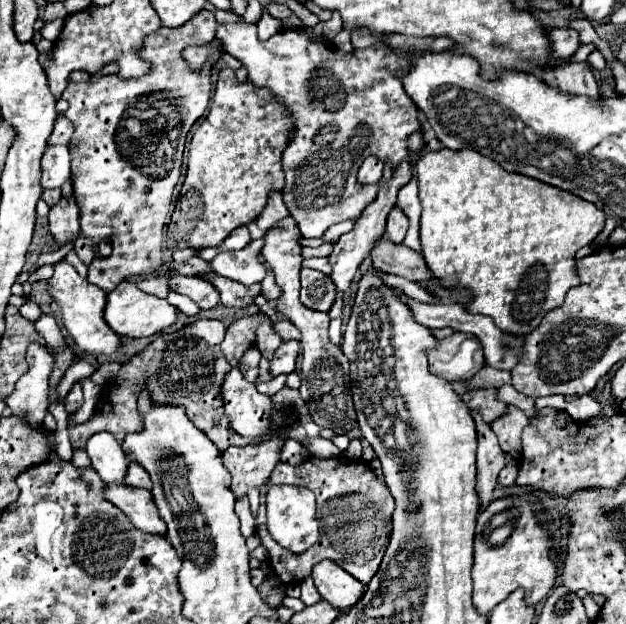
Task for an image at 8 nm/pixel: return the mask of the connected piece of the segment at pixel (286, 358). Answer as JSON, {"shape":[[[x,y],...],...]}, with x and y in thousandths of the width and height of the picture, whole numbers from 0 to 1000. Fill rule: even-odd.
{"shape":[[[460,545],[460,548],[454,548],[444,561],[441,561],[441,567],[438,567],[438,574],[431,577],[431,599],[435,603],[447,603],[447,599],[463,599],[463,596],[470,596],[470,587],[473,587],[473,571],[479,567],[479,548],[473,548],[473,545]]]}

